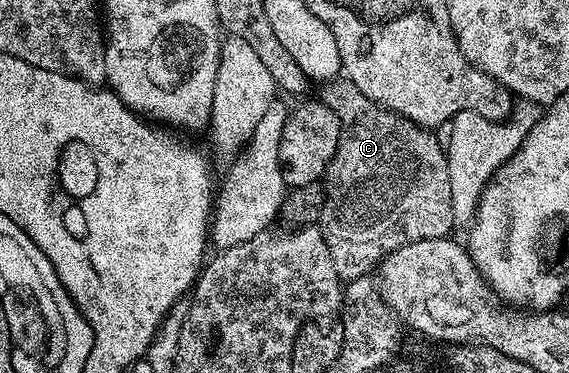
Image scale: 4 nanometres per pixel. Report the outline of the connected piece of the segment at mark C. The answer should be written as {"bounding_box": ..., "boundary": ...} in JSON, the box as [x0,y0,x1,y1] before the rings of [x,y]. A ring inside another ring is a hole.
{"bounding_box":[319,78,455,282],"boundary":[[[334,78],[328,81],[322,88],[325,89],[319,93],[320,99],[327,106],[331,106],[331,110],[335,110],[335,114],[341,123],[341,141],[323,177],[325,201],[323,202],[319,227],[323,234],[323,238],[327,242],[327,250],[331,250],[331,262],[333,263],[332,271],[341,281],[348,282],[360,276],[370,275],[370,273],[380,265],[384,256],[391,254],[399,246],[408,244],[410,240],[443,238],[452,233],[451,230],[454,230],[455,223],[453,220],[453,211],[451,210],[451,174],[447,166],[446,145],[442,143],[442,141],[441,144],[437,141],[438,133],[436,131],[421,128],[415,122],[408,120],[405,116],[401,116],[397,112],[390,112],[387,108],[382,108],[381,105],[376,104],[374,100],[368,100],[368,98],[366,98],[347,78]]]}

